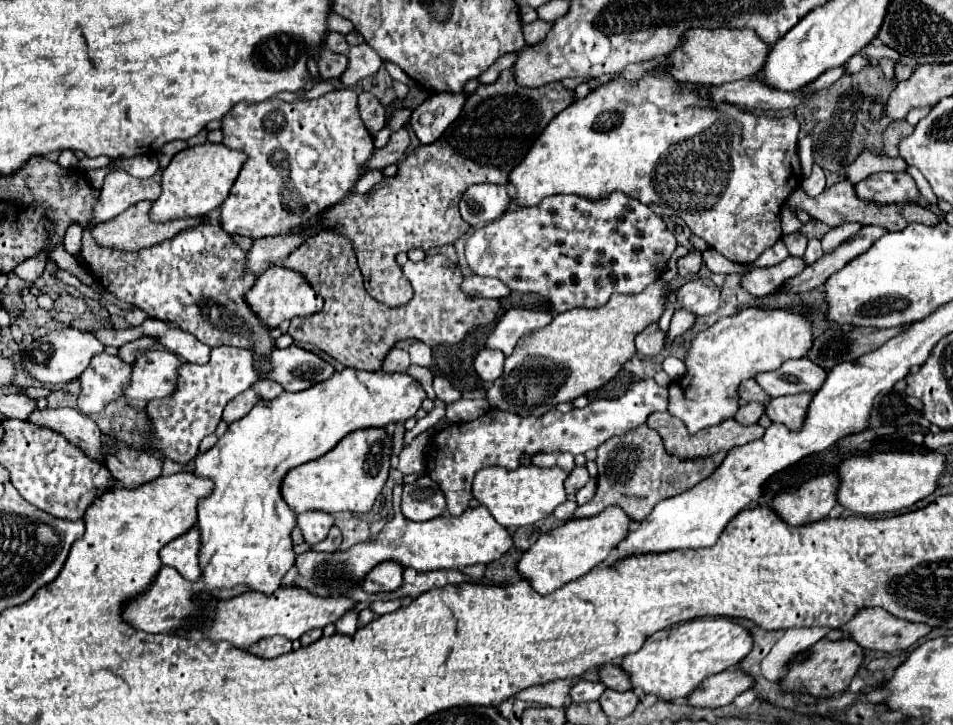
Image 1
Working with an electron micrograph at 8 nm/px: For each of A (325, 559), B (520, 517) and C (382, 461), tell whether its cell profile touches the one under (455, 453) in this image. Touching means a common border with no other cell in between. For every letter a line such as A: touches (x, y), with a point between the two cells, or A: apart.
A: touches (457, 515)
B: touches (493, 466)
C: apart

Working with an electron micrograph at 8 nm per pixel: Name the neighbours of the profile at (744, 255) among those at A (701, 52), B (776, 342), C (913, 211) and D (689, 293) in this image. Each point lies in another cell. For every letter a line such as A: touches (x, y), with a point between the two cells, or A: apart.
A: touches (678, 80)
B: apart
C: touches (790, 194)
D: apart

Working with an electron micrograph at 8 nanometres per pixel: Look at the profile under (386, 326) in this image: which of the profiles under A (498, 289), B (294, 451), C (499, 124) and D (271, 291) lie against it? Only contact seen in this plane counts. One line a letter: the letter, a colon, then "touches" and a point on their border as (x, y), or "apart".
A: touches (475, 296)
B: touches (363, 369)
C: touches (362, 274)
D: touches (311, 288)

